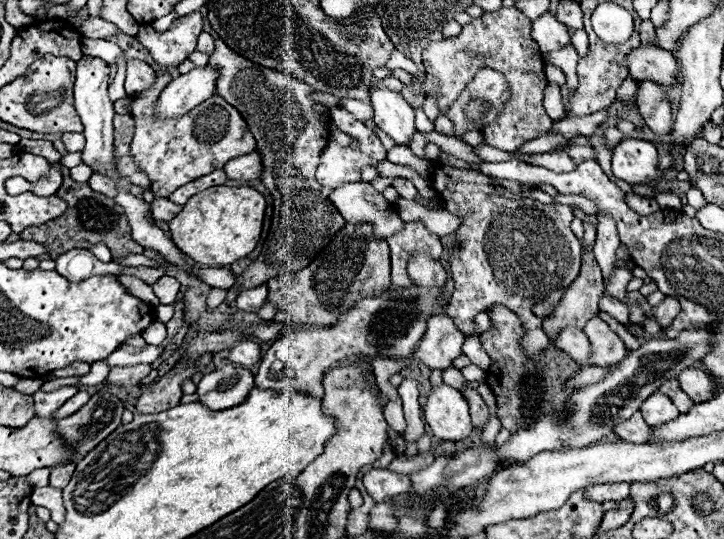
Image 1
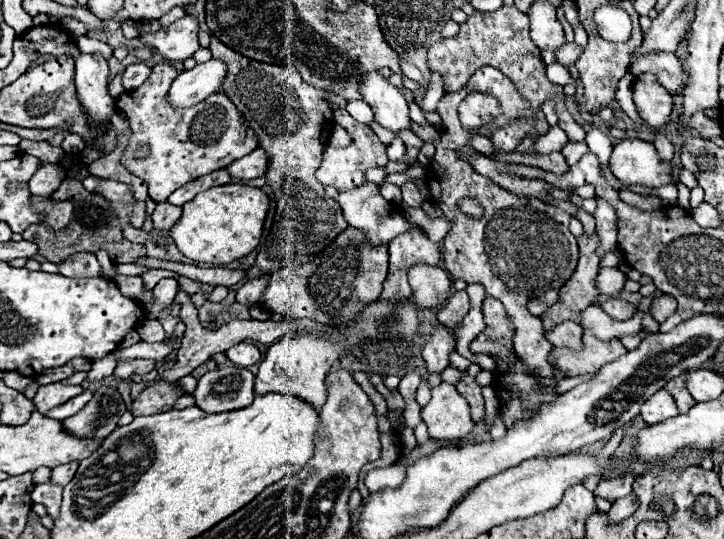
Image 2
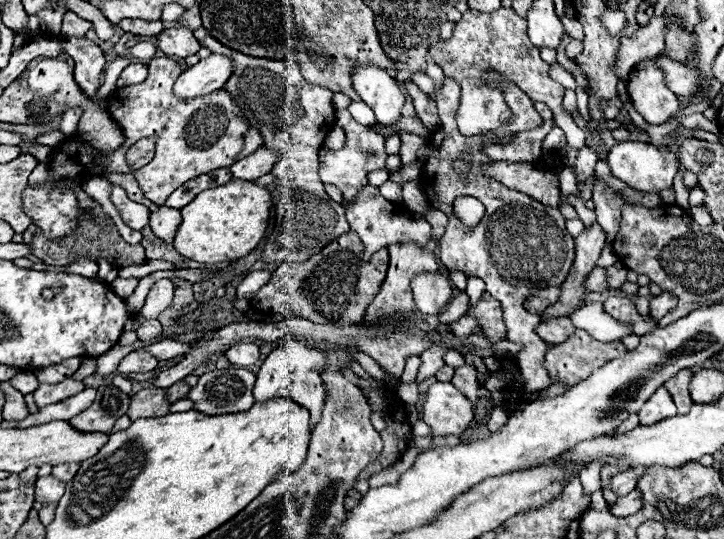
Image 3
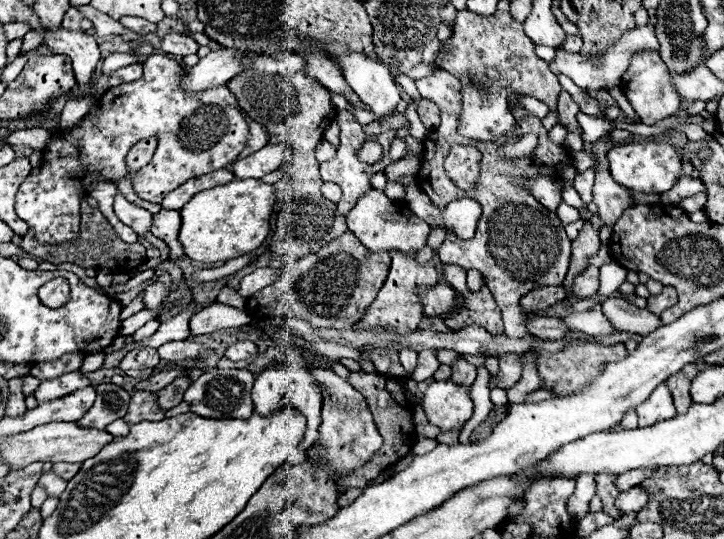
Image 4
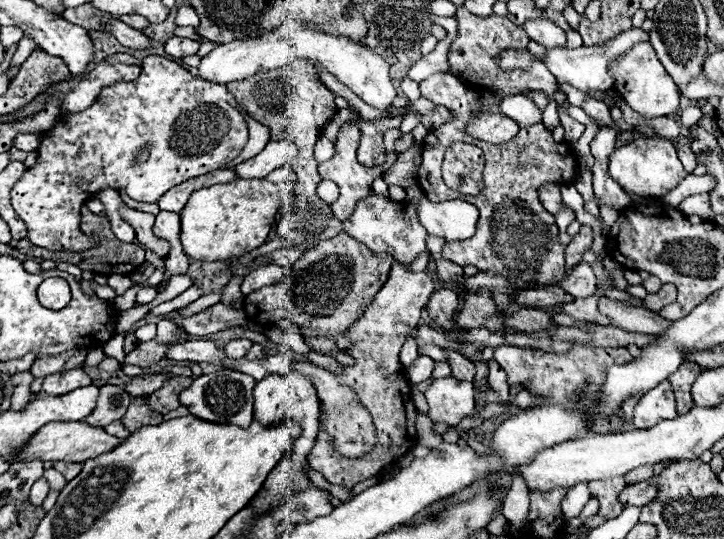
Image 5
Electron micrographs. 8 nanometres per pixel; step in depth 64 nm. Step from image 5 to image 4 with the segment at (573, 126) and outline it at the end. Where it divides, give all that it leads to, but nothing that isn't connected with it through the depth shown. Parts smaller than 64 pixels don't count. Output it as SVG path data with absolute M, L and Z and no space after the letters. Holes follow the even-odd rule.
M562 91L558 96L558 118L562 120L560 124L562 124L564 128L568 128L570 132L574 132L574 134L582 134L582 128L580 128L580 124L576 122L576 112L578 112L578 110L580 110L580 108L572 102L570 94Z

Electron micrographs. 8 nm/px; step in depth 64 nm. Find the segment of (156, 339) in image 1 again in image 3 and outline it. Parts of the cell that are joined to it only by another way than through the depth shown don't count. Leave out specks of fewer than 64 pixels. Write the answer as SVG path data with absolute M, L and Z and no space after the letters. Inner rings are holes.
M144 320L144 322L140 324L140 328L136 330L136 334L138 334L140 340L152 340L152 338L158 338L160 332L162 332L162 326L160 326L158 320Z

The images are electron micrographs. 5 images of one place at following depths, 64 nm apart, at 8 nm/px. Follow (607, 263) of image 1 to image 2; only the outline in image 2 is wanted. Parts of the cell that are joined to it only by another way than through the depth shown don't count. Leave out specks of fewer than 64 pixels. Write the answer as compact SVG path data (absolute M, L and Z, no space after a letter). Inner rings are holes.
M596 198L596 212L594 212L594 218L596 218L596 232L600 236L600 252L598 256L602 258L608 250L614 250L616 248L616 234L618 234L618 218L616 218L616 210L602 198Z

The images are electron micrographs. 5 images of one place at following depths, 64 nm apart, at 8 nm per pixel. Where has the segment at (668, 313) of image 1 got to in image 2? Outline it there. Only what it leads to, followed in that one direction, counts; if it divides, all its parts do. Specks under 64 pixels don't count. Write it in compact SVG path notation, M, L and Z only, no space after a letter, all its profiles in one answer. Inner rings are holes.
M668 294L654 298L652 306L650 306L650 314L654 316L656 322L664 322L670 314L674 314L674 310L676 310L676 298L668 296Z

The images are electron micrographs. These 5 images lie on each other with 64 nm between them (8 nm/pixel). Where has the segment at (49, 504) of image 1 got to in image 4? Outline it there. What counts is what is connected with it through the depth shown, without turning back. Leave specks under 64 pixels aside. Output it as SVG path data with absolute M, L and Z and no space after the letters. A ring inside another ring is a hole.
M52 470L42 474L40 484L46 488L48 496L60 496L60 494L62 494L62 490L66 488L66 480L64 480L64 478L60 478L60 476L56 476Z

